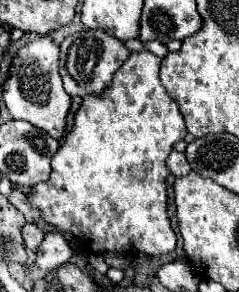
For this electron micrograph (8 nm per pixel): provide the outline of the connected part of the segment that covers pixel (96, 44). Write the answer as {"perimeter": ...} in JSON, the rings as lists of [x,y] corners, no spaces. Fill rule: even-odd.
{"perimeter":[[[100,29],[80,31],[64,39],[60,45],[60,75],[64,81],[64,89],[70,97],[86,97],[86,95],[102,95],[110,85],[114,73],[128,59],[130,51],[126,45]]]}

